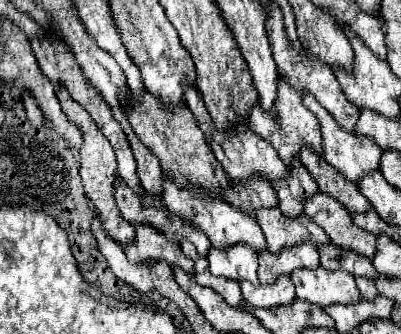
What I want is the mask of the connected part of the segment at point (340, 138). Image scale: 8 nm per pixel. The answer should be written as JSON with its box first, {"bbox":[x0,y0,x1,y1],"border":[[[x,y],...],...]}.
{"bbox":[303,94,381,182],"border":[[[303,94],[303,106],[309,108],[319,124],[321,124],[321,138],[323,138],[323,158],[333,166],[337,168],[347,180],[351,182],[357,182],[363,174],[369,174],[369,172],[375,172],[379,170],[379,160],[381,160],[381,148],[371,140],[371,138],[361,138],[359,134],[345,134],[341,130],[341,126],[337,126],[337,122],[333,122],[333,116],[323,108],[323,106],[317,106],[317,102],[313,102],[313,98],[309,98],[309,94]]]}

